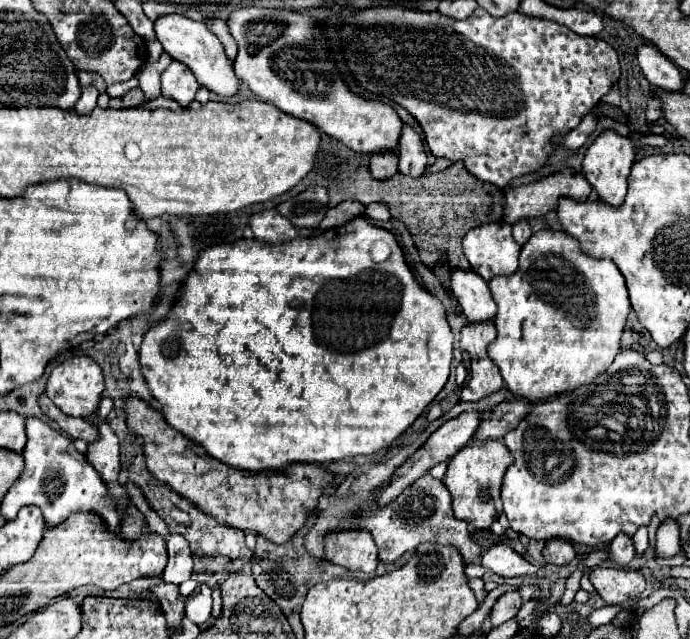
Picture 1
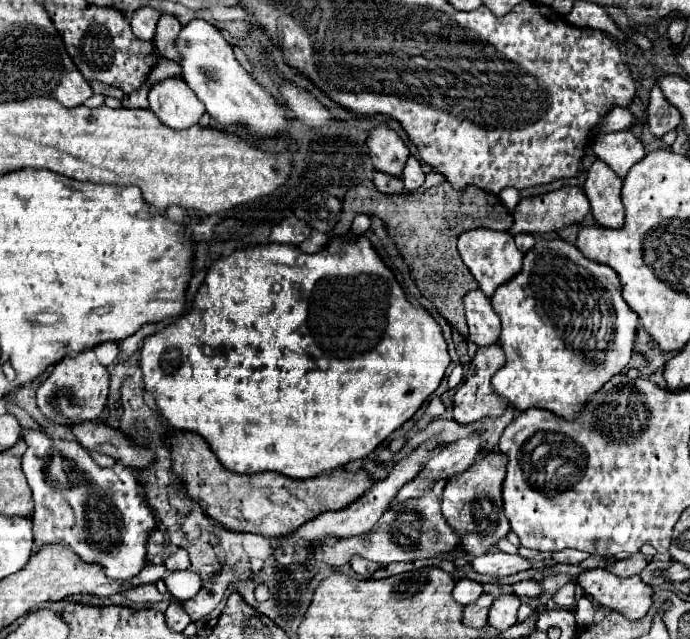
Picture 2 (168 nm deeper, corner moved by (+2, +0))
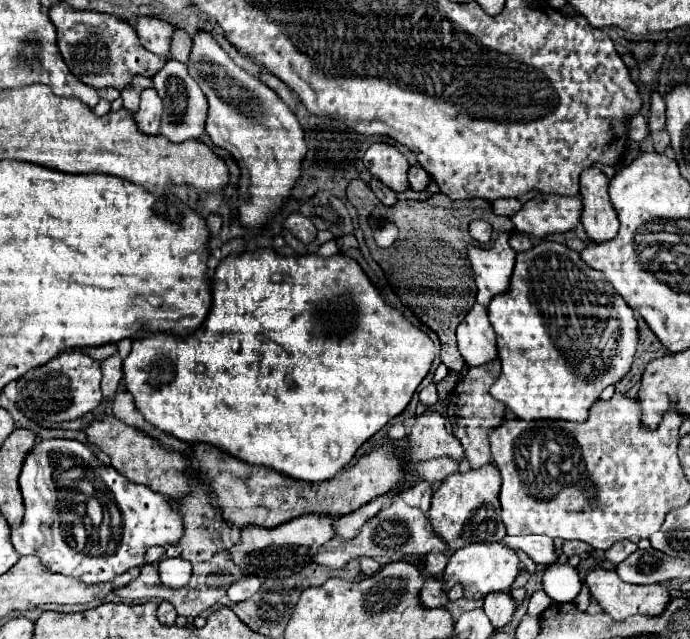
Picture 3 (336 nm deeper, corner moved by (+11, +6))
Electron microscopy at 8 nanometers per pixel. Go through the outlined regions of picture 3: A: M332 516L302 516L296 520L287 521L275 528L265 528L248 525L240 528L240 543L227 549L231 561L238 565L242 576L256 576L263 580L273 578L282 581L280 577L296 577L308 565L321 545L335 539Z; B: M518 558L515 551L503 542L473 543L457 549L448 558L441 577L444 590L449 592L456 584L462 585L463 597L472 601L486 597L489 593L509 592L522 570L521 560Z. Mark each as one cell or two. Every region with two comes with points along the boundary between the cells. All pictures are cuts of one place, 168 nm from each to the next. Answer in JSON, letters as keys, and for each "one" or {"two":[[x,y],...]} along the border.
{"A":"one","B":"one"}

